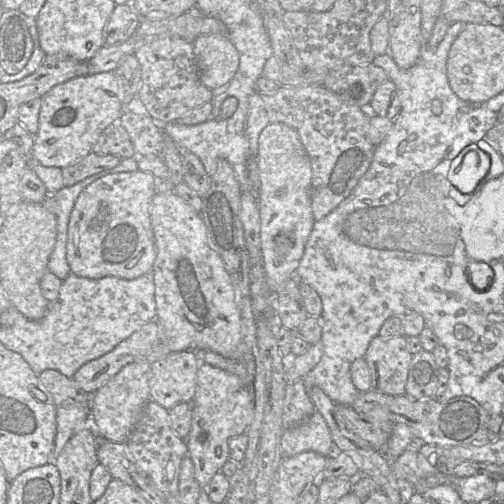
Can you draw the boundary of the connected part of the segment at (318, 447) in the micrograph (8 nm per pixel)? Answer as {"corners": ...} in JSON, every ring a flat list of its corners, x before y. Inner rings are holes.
{"corners":[[315,412,308,420,285,430,280,441,283,457,290,457,306,451,313,451,326,457,336,454,330,429,323,416]]}

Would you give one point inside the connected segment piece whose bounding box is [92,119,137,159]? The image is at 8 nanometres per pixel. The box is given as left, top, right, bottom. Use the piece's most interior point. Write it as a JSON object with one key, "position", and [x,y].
{"position":[114,140]}

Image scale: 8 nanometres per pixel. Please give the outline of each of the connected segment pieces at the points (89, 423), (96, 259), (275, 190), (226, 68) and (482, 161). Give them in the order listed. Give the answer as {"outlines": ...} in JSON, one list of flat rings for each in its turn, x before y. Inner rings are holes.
{"outlines":[[[59,406,56,411,57,432,54,448,51,453,51,461,62,451,65,444,76,432,89,429,96,432,95,423,87,406]],[[141,170,107,174,81,191,67,228,66,259,71,274,88,279,117,277,133,280,152,270,157,248,150,209,158,193,159,179]],[[271,123,263,129,258,139,256,159,259,173,258,208,263,268,273,296,286,281,296,275,305,244,315,223,310,201,312,167,297,130,283,123]],[[219,34,201,35,192,45,201,82,212,91,219,92,238,70,238,50,228,37]],[[471,144,451,161,447,178,459,191,474,194,486,178,490,167,490,156,476,144]]]}

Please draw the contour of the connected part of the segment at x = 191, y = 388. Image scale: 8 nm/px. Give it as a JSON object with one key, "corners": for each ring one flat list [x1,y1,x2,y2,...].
{"corners":[[182,351,166,355,154,362,150,372,150,399,167,410,181,402,192,401,197,386,197,371,202,363,195,351]]}

